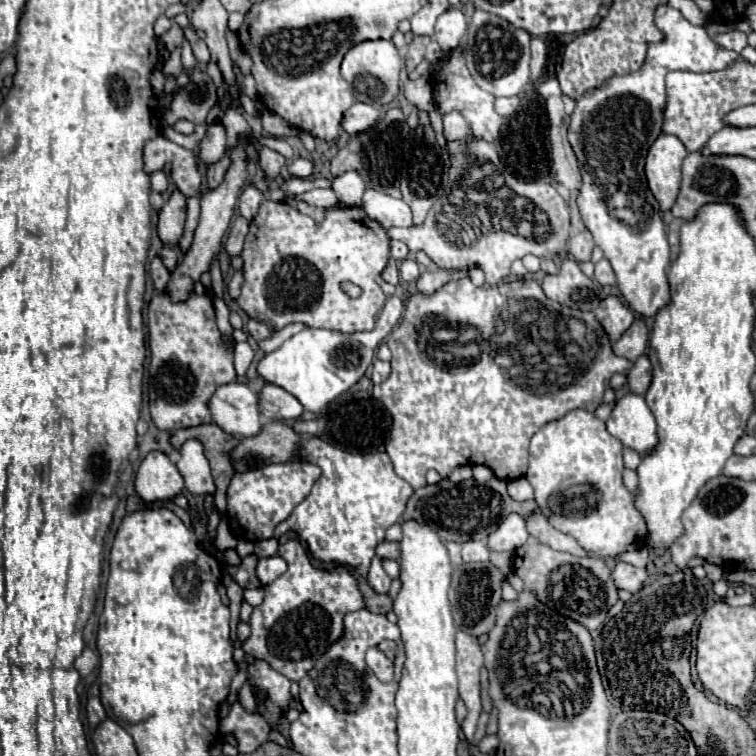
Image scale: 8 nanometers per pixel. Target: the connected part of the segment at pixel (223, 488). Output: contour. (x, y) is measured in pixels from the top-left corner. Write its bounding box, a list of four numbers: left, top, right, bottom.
[171,423,239,511]

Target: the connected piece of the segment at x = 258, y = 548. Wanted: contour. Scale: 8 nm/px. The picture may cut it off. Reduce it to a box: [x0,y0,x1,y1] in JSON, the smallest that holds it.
[255,539,279,559]

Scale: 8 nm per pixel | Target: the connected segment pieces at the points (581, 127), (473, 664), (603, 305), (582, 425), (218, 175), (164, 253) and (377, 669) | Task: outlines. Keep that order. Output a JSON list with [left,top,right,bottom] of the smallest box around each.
[[569,5,739,317],[457,629,483,741],[595,295,635,341],[527,409,647,557],[207,147,231,189],[159,247,179,271],[367,649,393,683]]

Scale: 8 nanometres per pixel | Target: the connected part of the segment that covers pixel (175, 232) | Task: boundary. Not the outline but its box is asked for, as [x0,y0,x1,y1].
[159,189,187,245]

